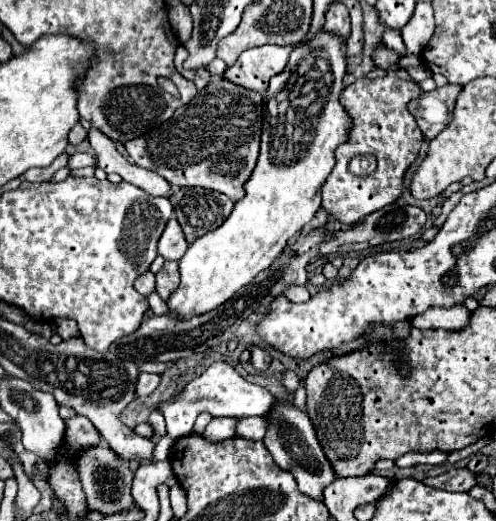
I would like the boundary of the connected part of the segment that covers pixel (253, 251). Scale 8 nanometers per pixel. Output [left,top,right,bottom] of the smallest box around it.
[166,29,352,319]

